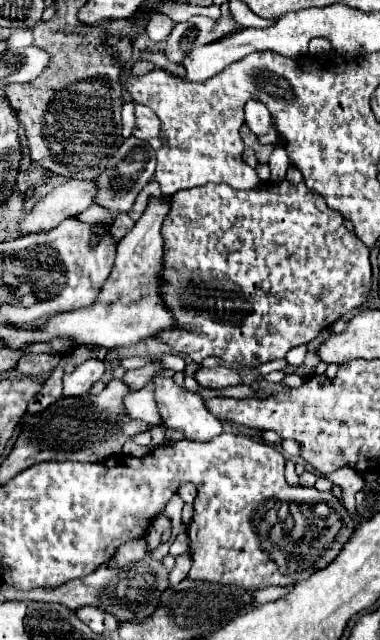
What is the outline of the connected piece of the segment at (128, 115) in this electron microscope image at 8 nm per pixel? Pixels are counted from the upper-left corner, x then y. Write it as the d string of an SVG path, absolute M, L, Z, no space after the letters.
M126 101L122 106L121 111L123 129L123 138L129 138L132 135L132 130L134 127L135 116L134 116L134 101Z

